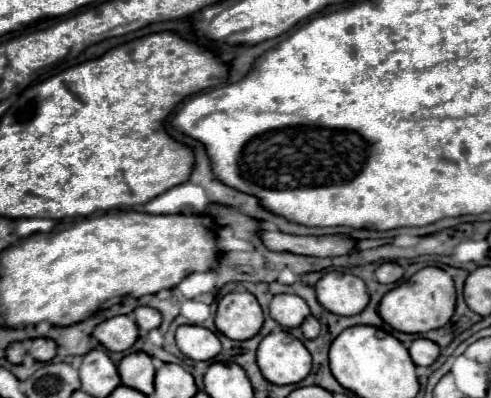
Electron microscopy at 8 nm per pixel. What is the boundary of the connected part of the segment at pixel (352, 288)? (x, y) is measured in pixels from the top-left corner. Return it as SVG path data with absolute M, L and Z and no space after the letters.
M330 271L316 283L316 295L324 309L334 315L356 315L366 309L370 295L366 283L352 273Z

